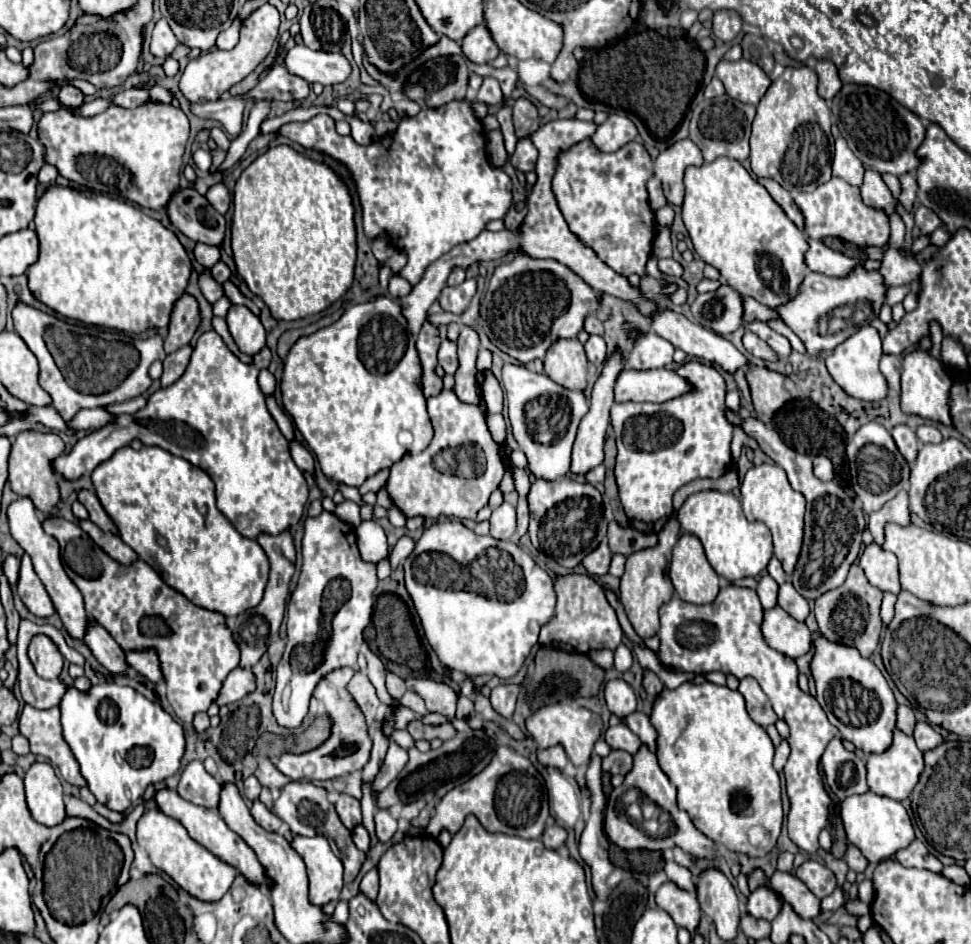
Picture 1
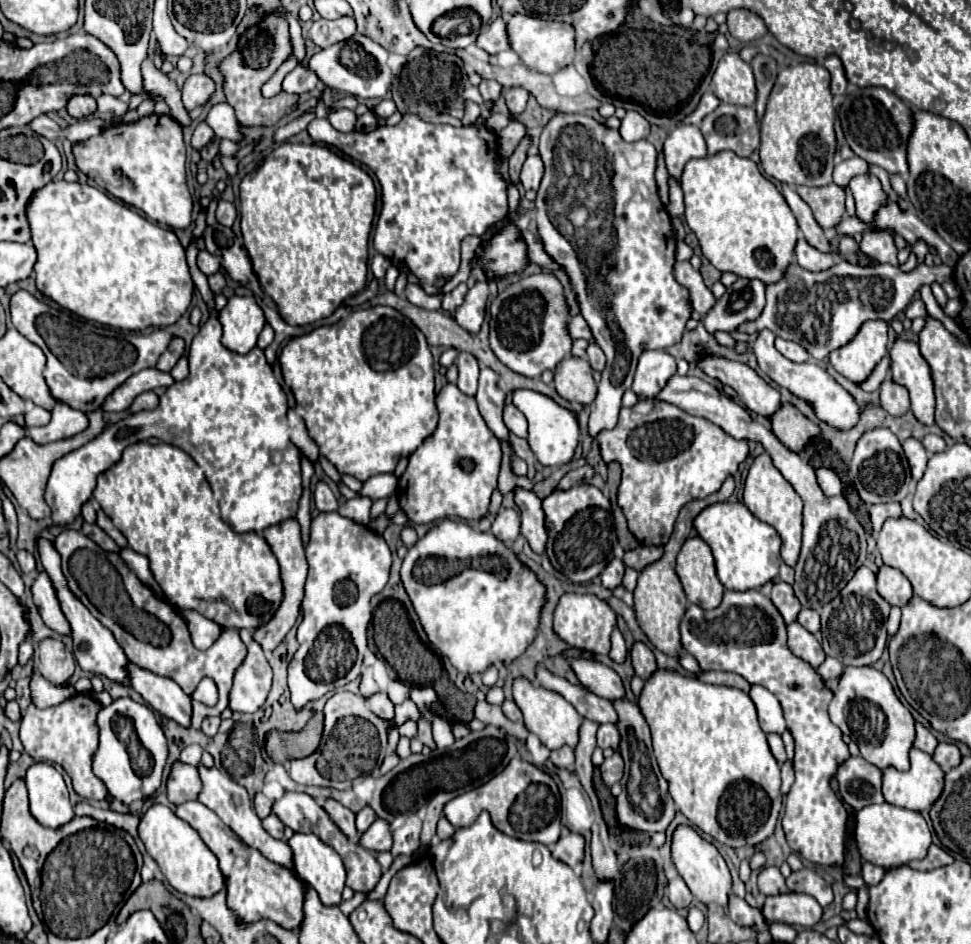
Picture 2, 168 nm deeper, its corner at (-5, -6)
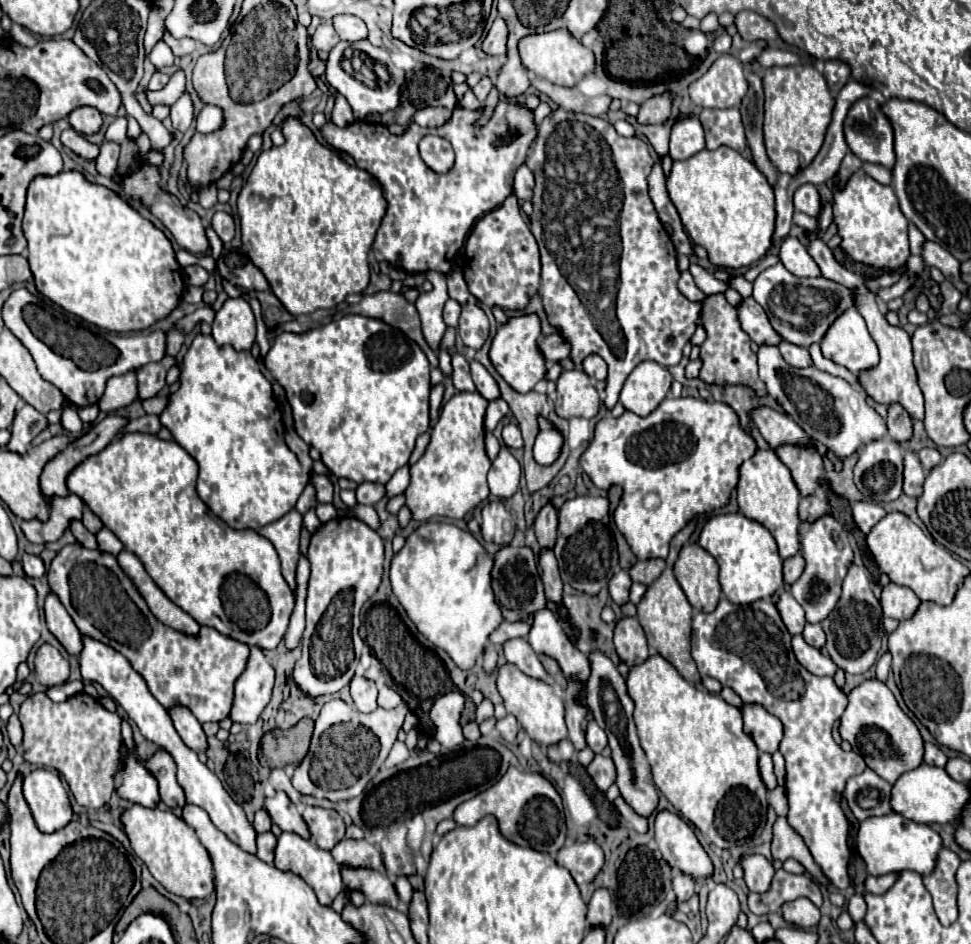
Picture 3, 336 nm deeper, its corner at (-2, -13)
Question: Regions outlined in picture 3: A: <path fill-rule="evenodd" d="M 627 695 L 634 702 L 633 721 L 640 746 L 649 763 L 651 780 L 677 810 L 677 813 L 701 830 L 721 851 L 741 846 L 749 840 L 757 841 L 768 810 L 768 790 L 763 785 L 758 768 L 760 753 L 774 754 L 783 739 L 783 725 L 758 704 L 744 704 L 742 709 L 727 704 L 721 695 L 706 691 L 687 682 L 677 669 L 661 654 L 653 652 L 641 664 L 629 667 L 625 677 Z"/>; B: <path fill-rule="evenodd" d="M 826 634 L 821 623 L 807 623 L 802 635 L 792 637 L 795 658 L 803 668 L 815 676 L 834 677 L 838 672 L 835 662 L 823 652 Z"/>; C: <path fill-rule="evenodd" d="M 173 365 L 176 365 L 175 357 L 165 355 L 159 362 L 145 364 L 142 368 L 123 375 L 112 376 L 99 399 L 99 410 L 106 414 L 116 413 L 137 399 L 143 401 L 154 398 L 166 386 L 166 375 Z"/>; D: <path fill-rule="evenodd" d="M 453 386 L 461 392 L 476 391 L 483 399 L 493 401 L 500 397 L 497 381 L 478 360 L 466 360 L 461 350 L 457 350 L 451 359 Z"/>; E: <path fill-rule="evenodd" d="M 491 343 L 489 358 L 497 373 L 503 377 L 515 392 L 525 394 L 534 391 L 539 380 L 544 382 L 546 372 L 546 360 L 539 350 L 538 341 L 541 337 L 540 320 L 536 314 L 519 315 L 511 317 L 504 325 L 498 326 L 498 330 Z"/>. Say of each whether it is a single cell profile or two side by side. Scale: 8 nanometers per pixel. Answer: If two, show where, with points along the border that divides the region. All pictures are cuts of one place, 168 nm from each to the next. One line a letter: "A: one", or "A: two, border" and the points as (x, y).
A: two, border (741, 710), (743, 730), (760, 752)
B: two, border (802, 635), (809, 644), (822, 651)
C: two, border (136, 371), (137, 385), (138, 398)
D: two, border (469, 361), (469, 373), (476, 390)
E: one

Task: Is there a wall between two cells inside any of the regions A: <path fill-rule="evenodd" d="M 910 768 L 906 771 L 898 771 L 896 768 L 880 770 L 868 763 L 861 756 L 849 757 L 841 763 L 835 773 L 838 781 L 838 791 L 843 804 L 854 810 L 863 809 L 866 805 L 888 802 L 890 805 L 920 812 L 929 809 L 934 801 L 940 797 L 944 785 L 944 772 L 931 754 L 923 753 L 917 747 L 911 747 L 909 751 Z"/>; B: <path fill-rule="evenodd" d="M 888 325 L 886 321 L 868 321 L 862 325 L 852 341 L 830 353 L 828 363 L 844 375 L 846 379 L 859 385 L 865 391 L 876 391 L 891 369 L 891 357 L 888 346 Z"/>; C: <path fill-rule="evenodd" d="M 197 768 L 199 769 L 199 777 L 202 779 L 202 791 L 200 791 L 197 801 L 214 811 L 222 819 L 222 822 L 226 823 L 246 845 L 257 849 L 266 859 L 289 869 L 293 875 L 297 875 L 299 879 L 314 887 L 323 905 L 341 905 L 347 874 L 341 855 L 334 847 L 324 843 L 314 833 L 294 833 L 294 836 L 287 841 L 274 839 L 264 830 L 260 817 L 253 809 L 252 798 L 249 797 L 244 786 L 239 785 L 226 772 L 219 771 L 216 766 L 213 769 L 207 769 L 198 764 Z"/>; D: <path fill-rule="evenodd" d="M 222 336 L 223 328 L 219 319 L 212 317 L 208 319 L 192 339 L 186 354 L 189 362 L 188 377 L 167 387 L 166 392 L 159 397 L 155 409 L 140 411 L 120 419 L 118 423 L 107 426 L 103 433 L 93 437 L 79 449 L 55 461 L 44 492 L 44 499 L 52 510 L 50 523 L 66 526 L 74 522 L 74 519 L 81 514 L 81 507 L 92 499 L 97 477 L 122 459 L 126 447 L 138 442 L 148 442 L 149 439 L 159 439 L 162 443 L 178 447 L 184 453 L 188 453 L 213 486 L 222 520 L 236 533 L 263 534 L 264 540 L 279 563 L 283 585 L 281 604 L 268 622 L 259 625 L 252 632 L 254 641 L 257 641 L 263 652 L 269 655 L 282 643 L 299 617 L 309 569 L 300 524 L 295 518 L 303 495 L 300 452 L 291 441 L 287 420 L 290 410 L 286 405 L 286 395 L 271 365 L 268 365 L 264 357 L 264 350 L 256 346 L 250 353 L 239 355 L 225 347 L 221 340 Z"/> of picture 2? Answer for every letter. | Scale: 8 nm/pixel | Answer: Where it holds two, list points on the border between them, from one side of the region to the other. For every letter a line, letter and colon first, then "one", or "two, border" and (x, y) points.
A: two, border (882, 770), (880, 790), (885, 801)
B: two, border (888, 354), (878, 362), (873, 371), (859, 385)
C: two, border (287, 841), (293, 853), (293, 868), (297, 874)
D: two, border (294, 518), (288, 518), (278, 524), (270, 525), (263, 533)

